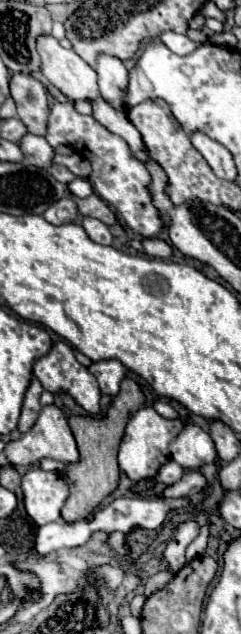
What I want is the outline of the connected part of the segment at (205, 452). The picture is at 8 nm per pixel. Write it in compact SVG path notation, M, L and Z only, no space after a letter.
M188 424L184 432L170 442L170 454L184 470L198 470L216 460L216 448L210 434L196 424Z

